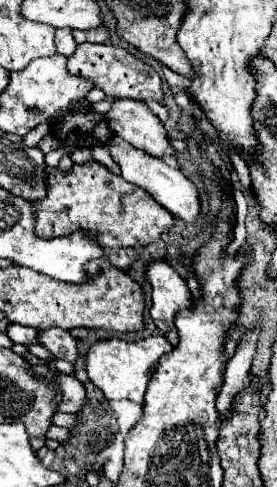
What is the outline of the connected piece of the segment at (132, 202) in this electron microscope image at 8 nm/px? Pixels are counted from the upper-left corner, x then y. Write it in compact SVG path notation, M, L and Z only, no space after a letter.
M99 162L75 164L67 174L59 174L49 168L47 198L35 204L35 234L41 238L69 236L77 230L91 230L97 234L103 248L143 248L161 238L161 234L173 228L175 218L169 210L157 204L143 188L129 184L121 176L111 174Z

